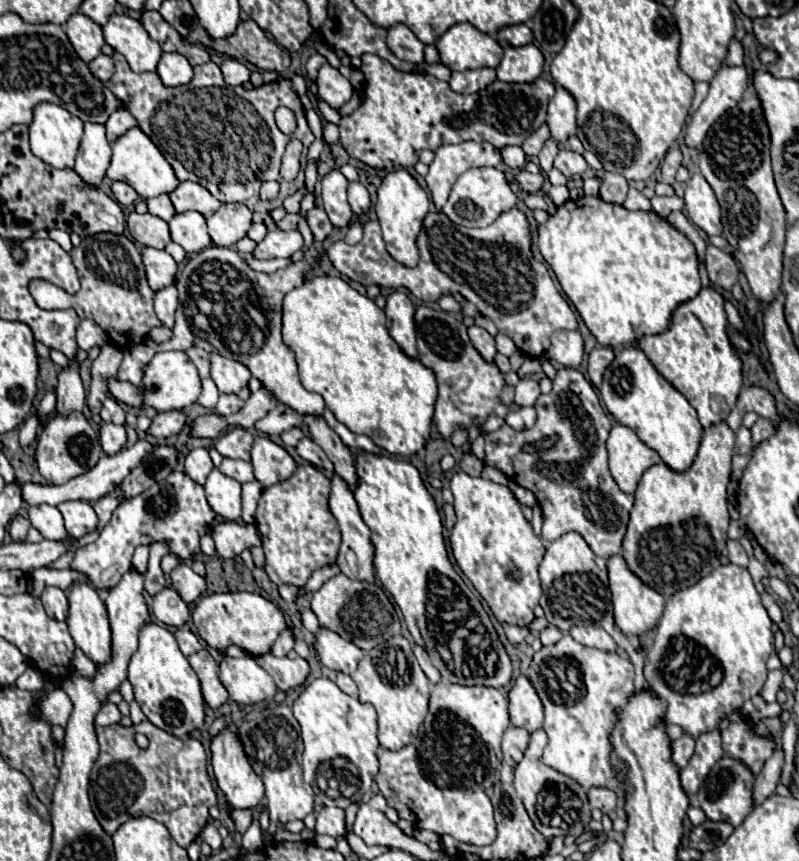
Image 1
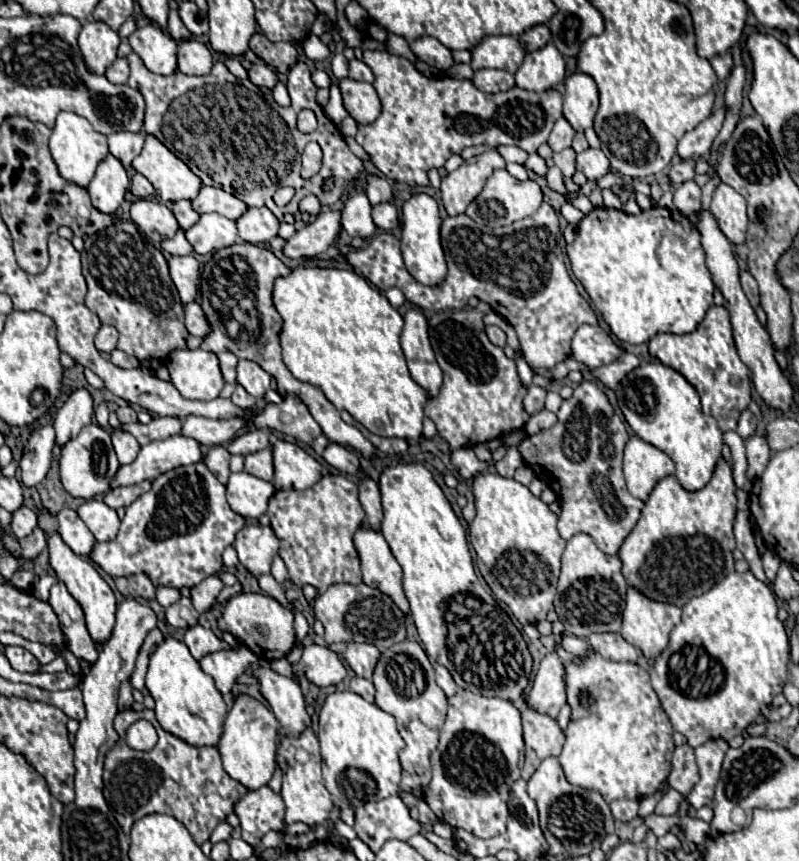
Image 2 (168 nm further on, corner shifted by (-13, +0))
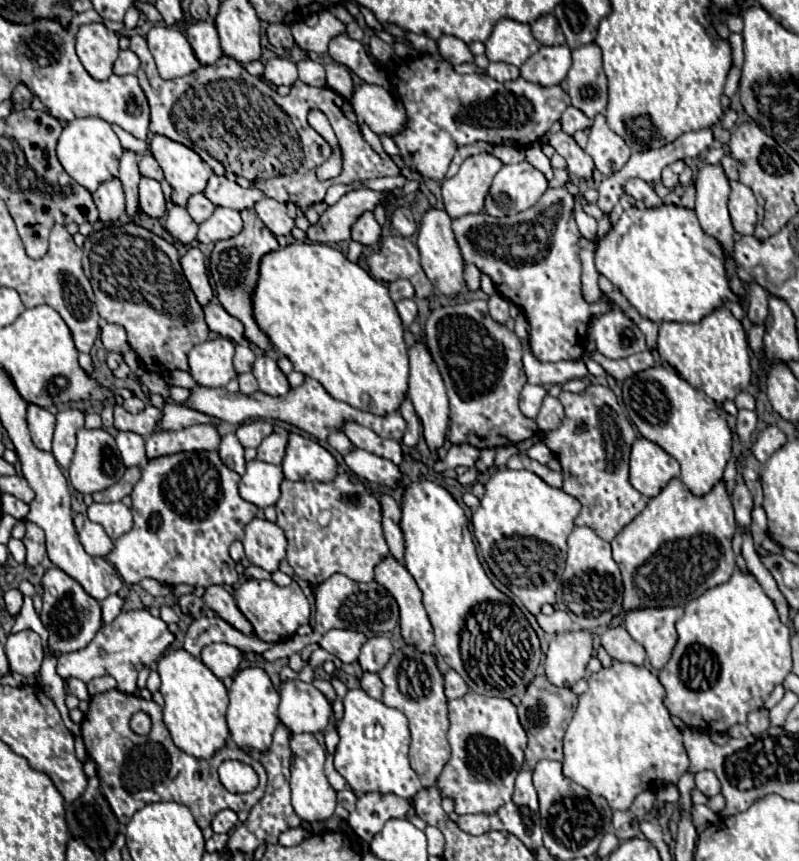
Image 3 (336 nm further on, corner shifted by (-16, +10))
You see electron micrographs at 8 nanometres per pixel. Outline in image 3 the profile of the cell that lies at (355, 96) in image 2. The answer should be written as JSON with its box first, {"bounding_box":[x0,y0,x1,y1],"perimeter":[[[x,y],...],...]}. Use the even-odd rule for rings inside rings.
{"bounding_box":[350,83,404,135],"perimeter":[[[362,83],[350,99],[358,123],[366,123],[374,133],[394,135],[404,125],[404,107],[380,85]]]}

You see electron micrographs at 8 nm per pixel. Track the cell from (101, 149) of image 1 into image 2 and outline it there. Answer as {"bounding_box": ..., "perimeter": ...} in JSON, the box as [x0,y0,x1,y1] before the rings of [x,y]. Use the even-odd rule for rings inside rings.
{"bounding_box":[87,155,129,215],"perimeter":[[[107,155],[99,163],[97,173],[87,187],[93,207],[107,215],[115,213],[121,207],[127,189],[129,189],[129,175],[123,169],[121,161],[115,159],[113,155]]]}

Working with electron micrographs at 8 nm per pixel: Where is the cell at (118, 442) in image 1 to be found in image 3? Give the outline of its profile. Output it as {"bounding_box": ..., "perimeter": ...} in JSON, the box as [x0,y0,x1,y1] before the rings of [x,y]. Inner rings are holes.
{"bounding_box":[116,431,148,467],"perimeter":[[[118,431],[116,443],[118,443],[118,449],[122,453],[122,461],[126,467],[146,465],[148,459],[144,455],[144,437],[142,435],[136,435],[132,431]]]}

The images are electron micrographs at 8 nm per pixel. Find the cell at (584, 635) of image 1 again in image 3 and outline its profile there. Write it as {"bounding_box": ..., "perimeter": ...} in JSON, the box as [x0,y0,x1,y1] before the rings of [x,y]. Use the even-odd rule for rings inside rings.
{"bounding_box":[600,625,646,665],"perimeter":[[[622,625],[606,629],[600,635],[600,643],[612,659],[628,661],[628,663],[636,663],[636,665],[642,665],[646,659],[644,647],[638,645]]]}

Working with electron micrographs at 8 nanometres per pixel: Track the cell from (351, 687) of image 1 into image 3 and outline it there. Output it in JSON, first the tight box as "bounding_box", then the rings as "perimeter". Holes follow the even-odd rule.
{"bounding_box":[360,673,382,699],"perimeter":[[[364,673],[362,675],[362,679],[360,679],[360,687],[370,695],[370,697],[374,697],[374,699],[380,699],[382,697],[382,681],[380,681],[380,677],[376,675],[376,673]]]}

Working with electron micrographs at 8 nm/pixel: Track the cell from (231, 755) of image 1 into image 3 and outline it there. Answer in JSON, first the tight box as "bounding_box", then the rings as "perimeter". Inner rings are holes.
{"bounding_box":[228,667,278,753],"perimeter":[[[260,667],[242,669],[230,687],[230,705],[228,705],[228,729],[230,739],[244,751],[244,753],[266,753],[272,745],[272,735],[278,727],[278,691],[272,687],[270,677]]]}

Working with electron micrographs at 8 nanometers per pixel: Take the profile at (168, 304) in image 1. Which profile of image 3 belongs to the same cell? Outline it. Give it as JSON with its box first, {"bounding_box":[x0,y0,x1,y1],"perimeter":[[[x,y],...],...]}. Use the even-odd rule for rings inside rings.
{"bounding_box":[204,299,246,343],"perimeter":[[[216,299],[204,307],[204,319],[206,319],[206,325],[210,327],[210,331],[220,333],[222,337],[228,337],[236,343],[246,343],[246,339],[242,337],[242,323],[238,319],[234,319],[232,315],[228,315]]]}

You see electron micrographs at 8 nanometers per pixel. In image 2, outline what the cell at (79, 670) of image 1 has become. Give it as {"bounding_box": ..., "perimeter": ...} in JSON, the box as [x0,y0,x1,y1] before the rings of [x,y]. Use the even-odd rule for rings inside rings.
{"bounding_box":[49,581,97,663],"perimeter":[[[57,581],[51,587],[49,605],[53,607],[59,619],[59,629],[65,635],[65,649],[79,659],[87,659],[89,663],[95,663],[97,649],[93,639],[89,637],[85,615],[81,613],[81,605],[77,605],[77,601],[71,597],[71,593],[65,589],[61,581]]]}

